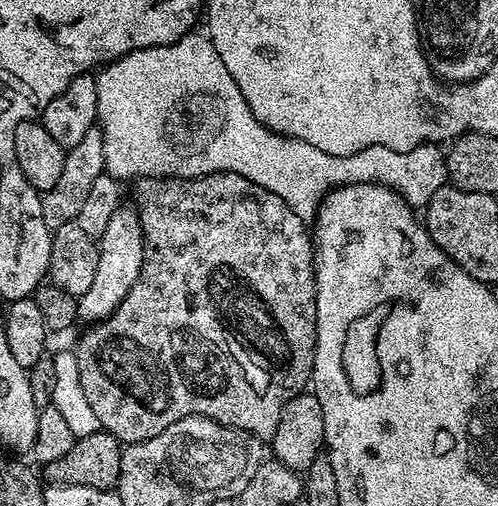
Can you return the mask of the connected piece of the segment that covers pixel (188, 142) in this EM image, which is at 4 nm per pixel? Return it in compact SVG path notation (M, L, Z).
M189 33L181 40L174 42L173 45L134 50L133 53L127 53L123 57L119 57L117 61L102 67L95 79L97 84L97 124L102 132L102 154L105 156L104 173L118 182L125 182L129 176L133 176L132 178L176 178L182 180L185 178L204 178L217 173L237 174L251 180L259 187L273 192L273 196L281 196L281 200L285 200L289 204L289 208L293 208L293 212L297 212L297 216L304 220L314 219L318 215L319 205L327 197L327 193L338 186L352 186L361 182L376 182L379 186L390 187L391 190L399 186L399 182L391 182L391 178L383 178L383 174L379 174L379 170L387 170L387 162L391 162L391 158L371 158L371 154L391 154L393 148L382 148L382 150L365 148L363 152L353 152L353 156L329 156L328 153L313 147L307 141L302 141L300 138L285 137L283 134L275 134L267 126L263 126L253 116L248 102L237 87L237 82L230 75L229 68L222 63L221 56L213 47L211 39L204 33Z

